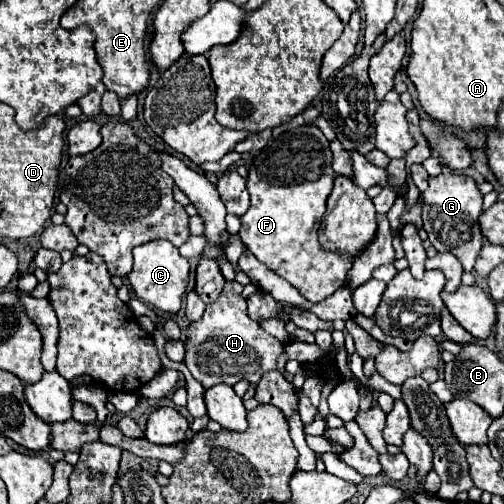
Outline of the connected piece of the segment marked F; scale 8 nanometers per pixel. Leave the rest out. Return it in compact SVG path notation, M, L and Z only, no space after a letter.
M312 124L286 130L270 140L268 146L254 156L246 178L252 204L242 216L240 240L260 262L288 280L310 302L322 302L346 286L348 270L352 268L348 256L324 252L316 236L334 178L330 142L322 130Z

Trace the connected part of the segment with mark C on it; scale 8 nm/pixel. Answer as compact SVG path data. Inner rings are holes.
M152 240L134 248L134 268L128 274L130 286L138 300L156 306L158 310L176 314L182 304L182 294L188 286L188 260L178 252L178 248L168 240Z

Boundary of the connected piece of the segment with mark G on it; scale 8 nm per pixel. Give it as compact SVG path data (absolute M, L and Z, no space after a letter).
M442 172L440 176L430 178L428 184L430 186L422 194L422 220L424 230L428 232L428 240L438 252L452 252L462 262L464 270L472 272L476 256L482 248L482 232L478 226L478 216L482 212L482 194L478 192L478 186L470 176L456 172Z

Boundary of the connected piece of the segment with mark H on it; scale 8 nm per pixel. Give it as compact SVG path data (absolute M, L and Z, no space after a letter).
M236 280L226 282L218 300L206 304L202 318L198 322L190 322L188 326L184 364L204 388L210 388L220 382L232 386L240 380L256 384L266 372L276 370L278 356L284 352L282 344L274 336L264 332L260 324L248 316L248 304L242 296L242 290L244 286Z

